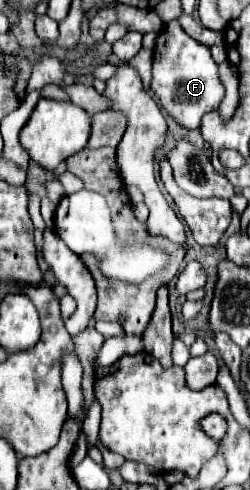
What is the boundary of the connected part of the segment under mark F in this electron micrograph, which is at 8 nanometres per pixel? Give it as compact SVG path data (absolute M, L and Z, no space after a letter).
M172 20L158 34L154 44L154 66L152 66L152 92L158 96L162 108L184 128L196 130L200 118L218 108L224 98L224 86L218 78L218 66L210 56L210 48L190 38L178 20Z

